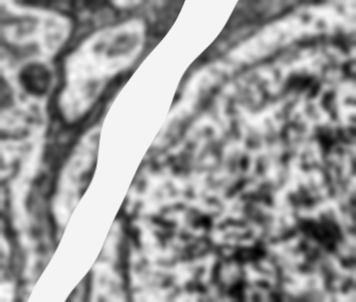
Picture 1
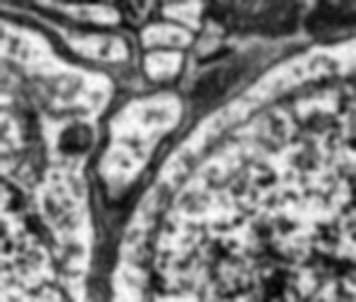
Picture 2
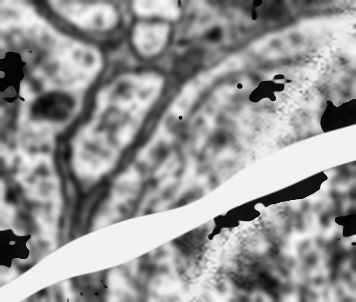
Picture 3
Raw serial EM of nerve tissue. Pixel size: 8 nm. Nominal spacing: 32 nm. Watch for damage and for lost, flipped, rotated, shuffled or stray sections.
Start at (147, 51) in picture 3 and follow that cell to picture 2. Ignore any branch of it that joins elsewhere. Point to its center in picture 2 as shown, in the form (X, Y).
(164, 67)

